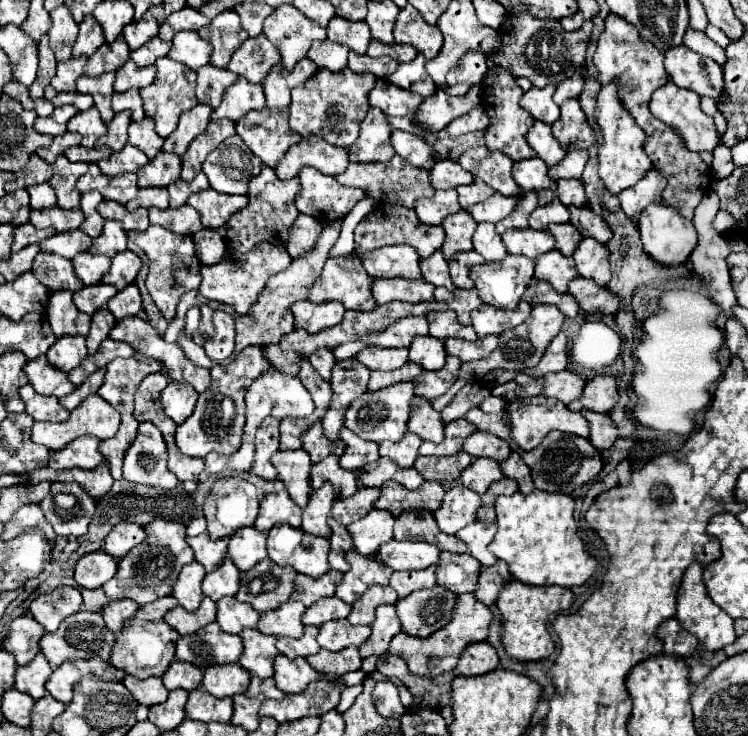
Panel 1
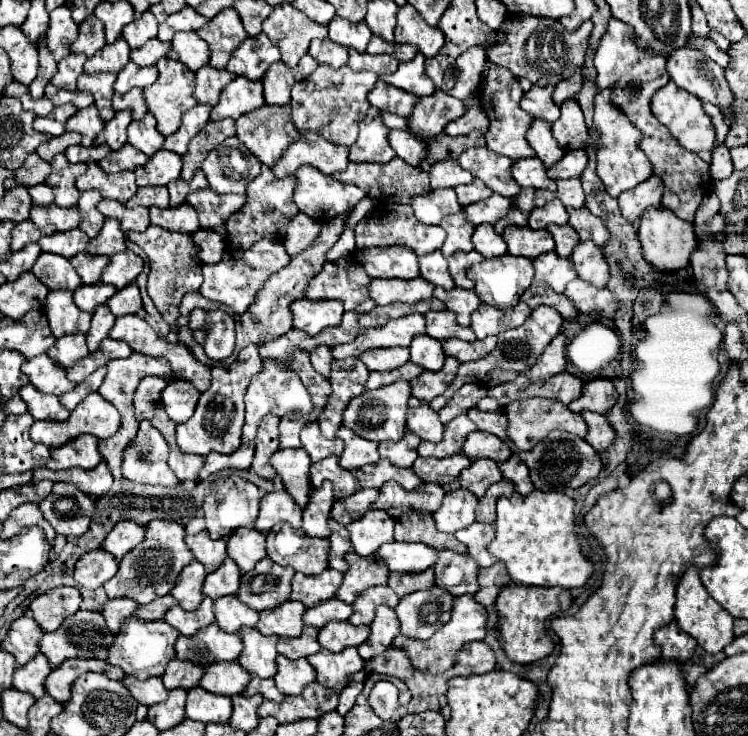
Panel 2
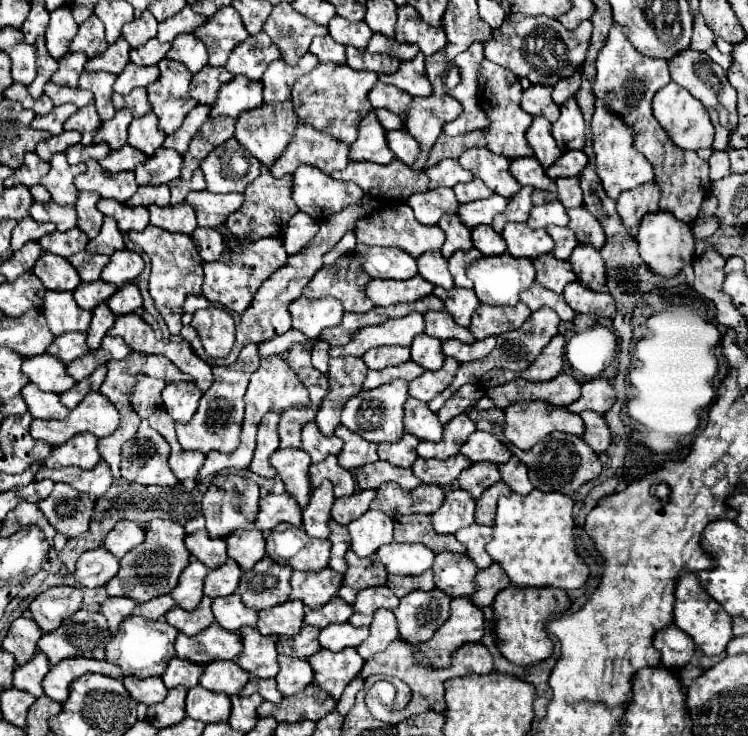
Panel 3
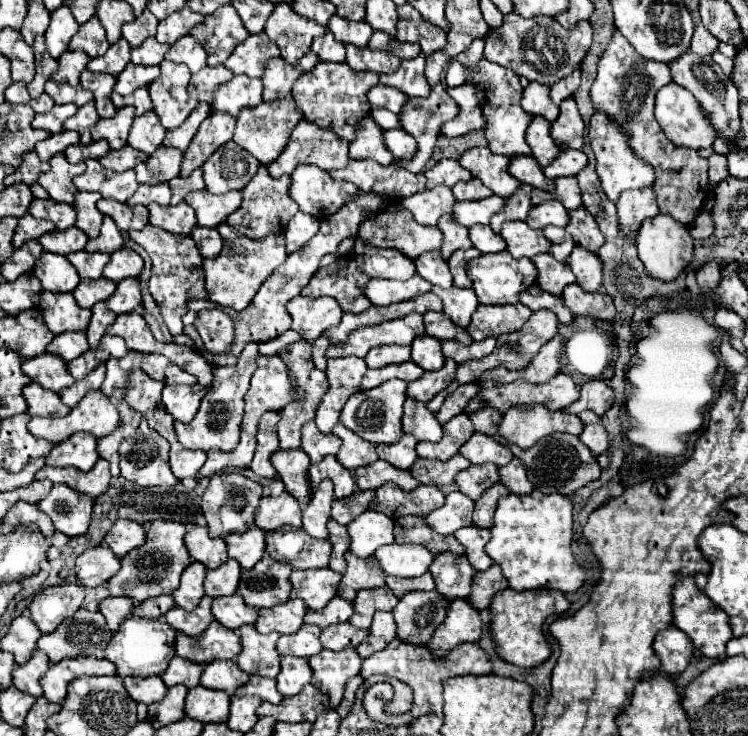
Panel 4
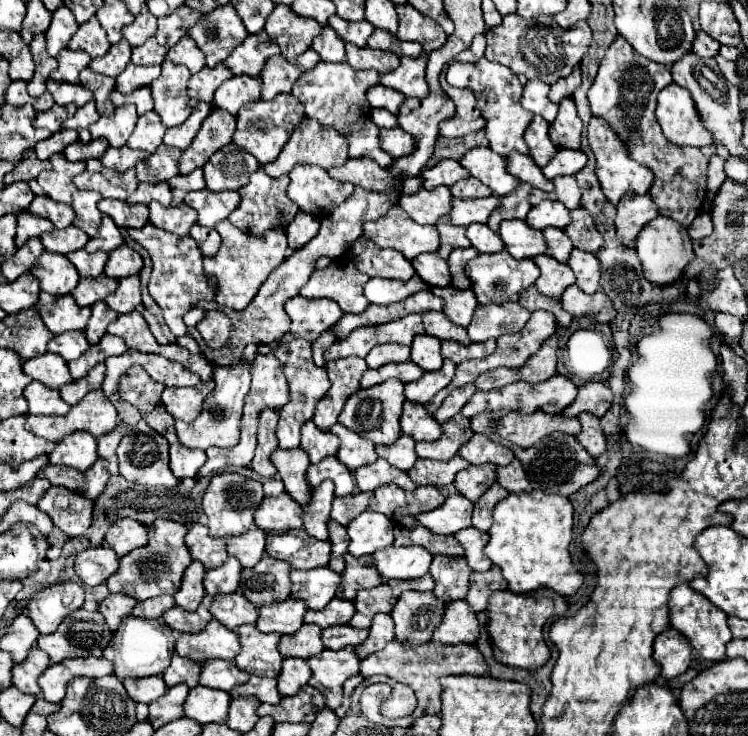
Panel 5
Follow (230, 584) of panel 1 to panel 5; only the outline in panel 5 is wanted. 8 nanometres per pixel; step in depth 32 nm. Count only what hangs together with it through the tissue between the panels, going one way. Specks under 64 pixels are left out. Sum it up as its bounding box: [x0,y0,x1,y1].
[204,556,242,596]

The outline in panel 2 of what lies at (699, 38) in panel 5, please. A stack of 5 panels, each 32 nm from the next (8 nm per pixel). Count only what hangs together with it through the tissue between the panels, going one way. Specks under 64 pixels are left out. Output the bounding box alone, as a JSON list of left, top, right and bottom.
[692,4,710,40]

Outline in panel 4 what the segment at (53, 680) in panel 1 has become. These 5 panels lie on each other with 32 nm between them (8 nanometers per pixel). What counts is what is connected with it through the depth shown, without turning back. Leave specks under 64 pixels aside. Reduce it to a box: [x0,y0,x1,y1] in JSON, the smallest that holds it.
[40,658,116,704]

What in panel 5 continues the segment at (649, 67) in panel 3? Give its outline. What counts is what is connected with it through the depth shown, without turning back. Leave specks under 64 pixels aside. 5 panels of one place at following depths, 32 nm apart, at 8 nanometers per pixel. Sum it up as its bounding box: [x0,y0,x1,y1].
[588,36,708,228]

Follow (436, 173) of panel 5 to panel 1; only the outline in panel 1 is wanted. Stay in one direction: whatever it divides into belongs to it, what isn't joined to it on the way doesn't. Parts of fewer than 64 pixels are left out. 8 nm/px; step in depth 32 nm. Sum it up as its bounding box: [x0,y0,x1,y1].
[430,160,474,188]

